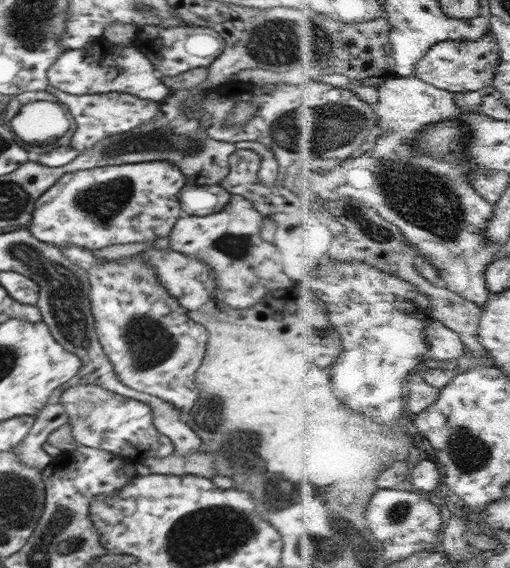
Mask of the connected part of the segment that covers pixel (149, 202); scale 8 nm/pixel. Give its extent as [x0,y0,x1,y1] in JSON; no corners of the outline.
[27,161,186,251]

